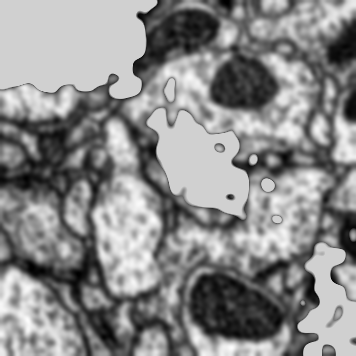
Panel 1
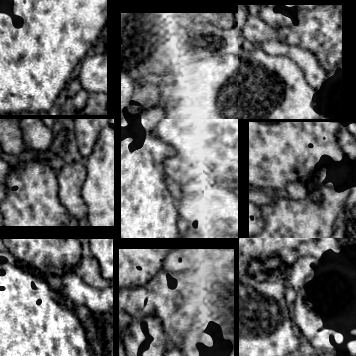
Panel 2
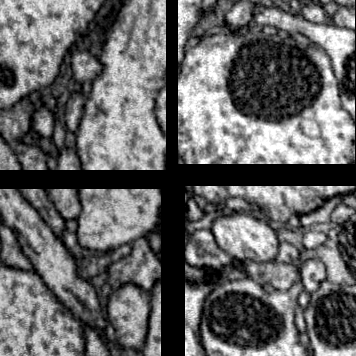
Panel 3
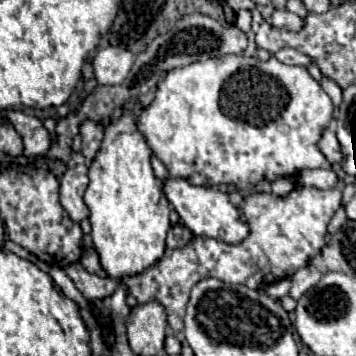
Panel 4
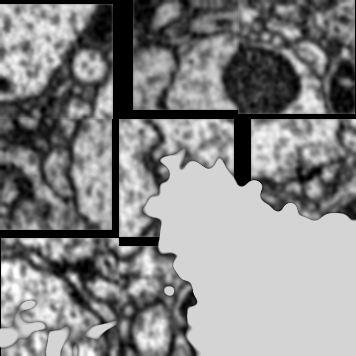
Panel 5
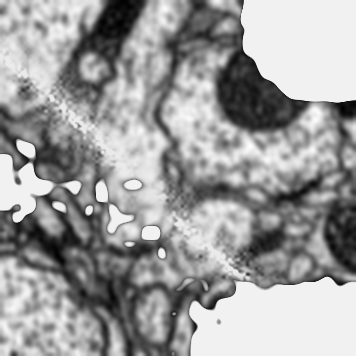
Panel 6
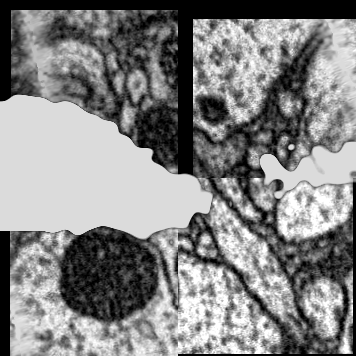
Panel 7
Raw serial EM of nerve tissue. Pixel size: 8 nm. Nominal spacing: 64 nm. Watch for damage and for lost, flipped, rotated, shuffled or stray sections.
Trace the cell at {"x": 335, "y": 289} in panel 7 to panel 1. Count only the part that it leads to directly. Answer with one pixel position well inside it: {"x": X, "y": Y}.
{"x": 151, "y": 352}

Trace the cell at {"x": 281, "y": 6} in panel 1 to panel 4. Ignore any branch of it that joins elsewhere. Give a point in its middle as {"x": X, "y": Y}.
{"x": 282, "y": 19}

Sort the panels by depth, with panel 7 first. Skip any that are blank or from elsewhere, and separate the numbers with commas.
7, 3, 6, 5, 2, 4, 1

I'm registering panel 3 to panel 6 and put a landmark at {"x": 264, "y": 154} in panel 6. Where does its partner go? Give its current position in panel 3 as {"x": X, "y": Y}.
{"x": 270, "y": 146}

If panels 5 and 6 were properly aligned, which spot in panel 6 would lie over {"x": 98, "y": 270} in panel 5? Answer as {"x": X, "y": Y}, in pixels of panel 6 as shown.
{"x": 94, "y": 268}

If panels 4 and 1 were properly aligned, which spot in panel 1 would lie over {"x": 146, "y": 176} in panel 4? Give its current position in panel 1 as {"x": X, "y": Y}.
{"x": 142, "y": 163}

